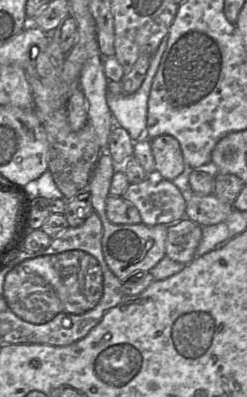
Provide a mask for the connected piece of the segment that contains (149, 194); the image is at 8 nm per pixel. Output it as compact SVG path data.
M148 176L139 183L130 183L123 195L140 213L143 224L171 225L186 215L186 201L182 192L170 180Z

